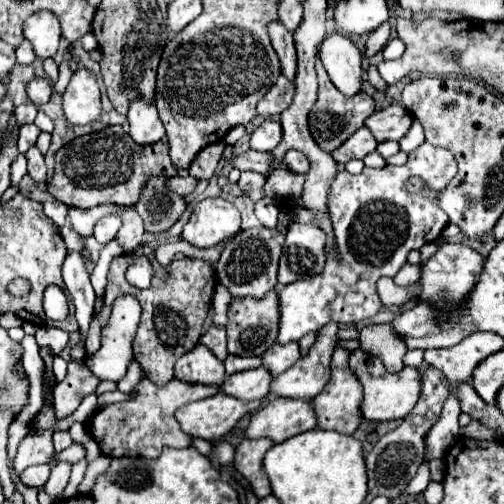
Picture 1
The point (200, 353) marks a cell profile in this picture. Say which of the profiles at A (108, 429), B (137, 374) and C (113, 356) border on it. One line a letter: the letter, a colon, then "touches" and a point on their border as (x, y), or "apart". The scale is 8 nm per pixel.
A: touches (196, 382)
B: apart
C: apart

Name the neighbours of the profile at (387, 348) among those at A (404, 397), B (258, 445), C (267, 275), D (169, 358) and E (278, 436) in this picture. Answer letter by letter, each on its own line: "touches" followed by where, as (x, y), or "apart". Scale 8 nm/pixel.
A: touches (381, 361)
B: apart
C: apart
D: apart
E: apart

